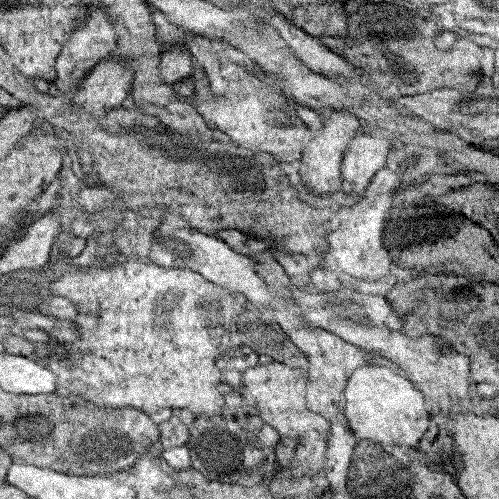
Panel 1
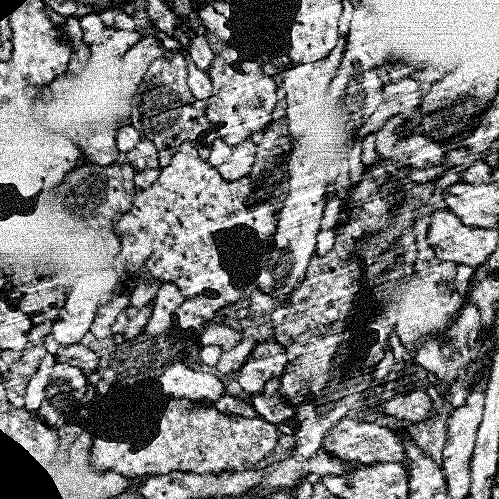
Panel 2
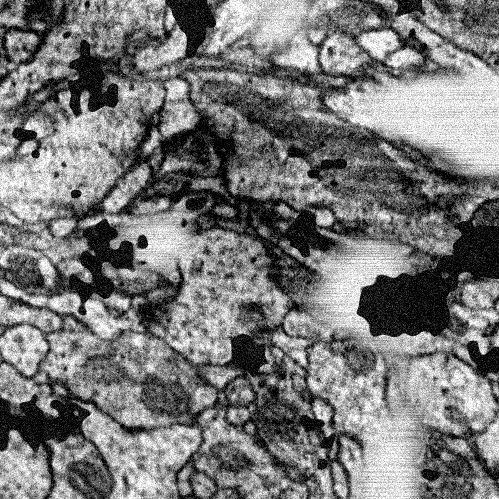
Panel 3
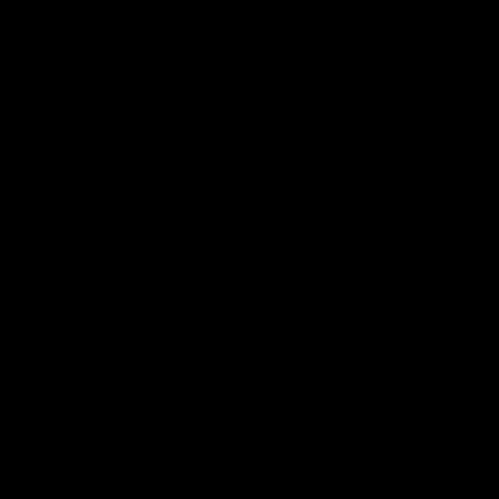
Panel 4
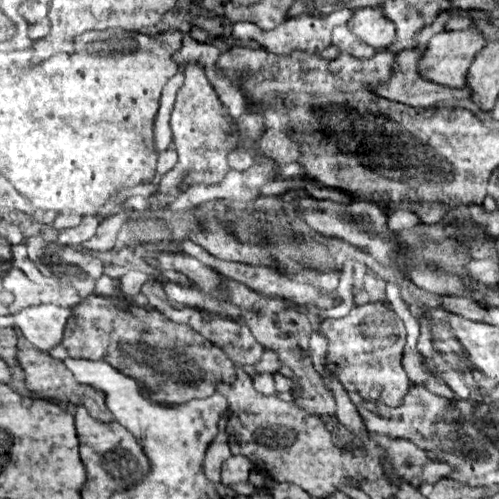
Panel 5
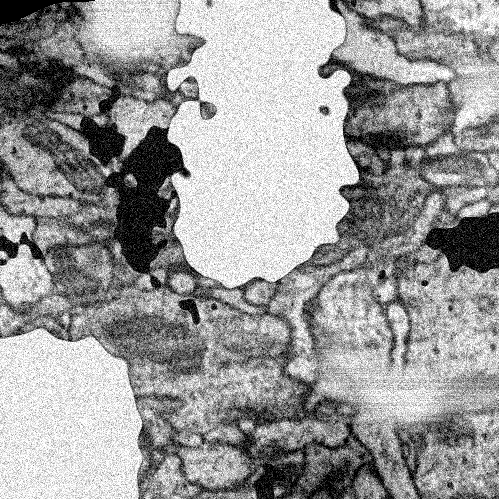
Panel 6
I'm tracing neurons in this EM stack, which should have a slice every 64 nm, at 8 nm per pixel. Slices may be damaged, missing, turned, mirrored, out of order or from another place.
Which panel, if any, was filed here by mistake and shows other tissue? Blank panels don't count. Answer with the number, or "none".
none

